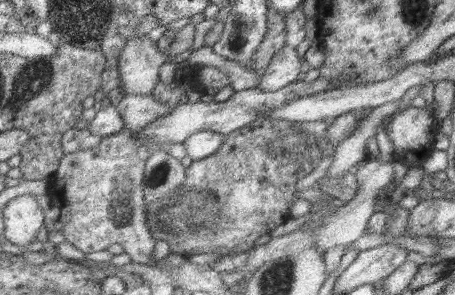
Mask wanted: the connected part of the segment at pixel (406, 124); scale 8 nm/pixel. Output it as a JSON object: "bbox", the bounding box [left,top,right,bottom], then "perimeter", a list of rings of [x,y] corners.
{"bbox":[384,106,438,165],"perimeter":[[[410,106],[389,119],[384,127],[394,145],[395,161],[421,165],[435,151],[438,124],[432,108]]]}

